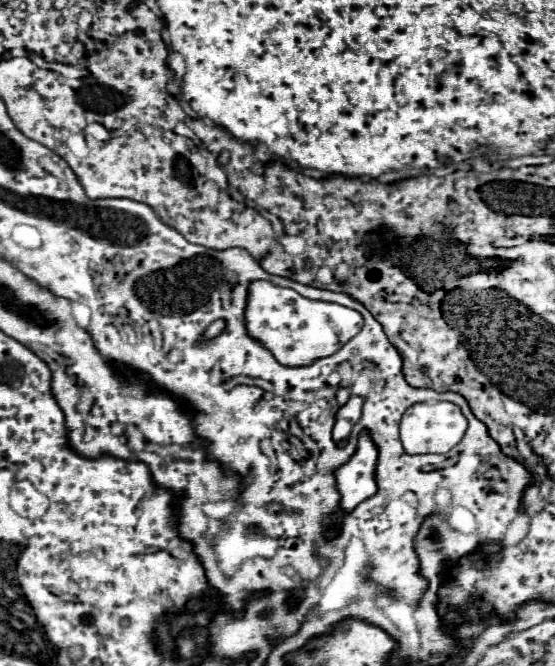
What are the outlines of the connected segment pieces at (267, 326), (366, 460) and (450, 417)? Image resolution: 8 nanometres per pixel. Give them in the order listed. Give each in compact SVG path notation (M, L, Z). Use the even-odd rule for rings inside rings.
M253 280L249 284L243 318L247 324L247 334L253 340L259 340L259 344L263 344L263 348L267 348L275 360L287 368L307 366L323 356L333 356L363 326L361 314L351 308L307 300L291 288L279 288L265 280Z
M367 432L359 436L355 456L337 470L337 486L341 492L341 508L351 512L359 502L377 492L373 468L377 462L377 448Z
M425 402L411 406L401 418L401 444L407 454L445 454L465 434L467 420L451 402Z

